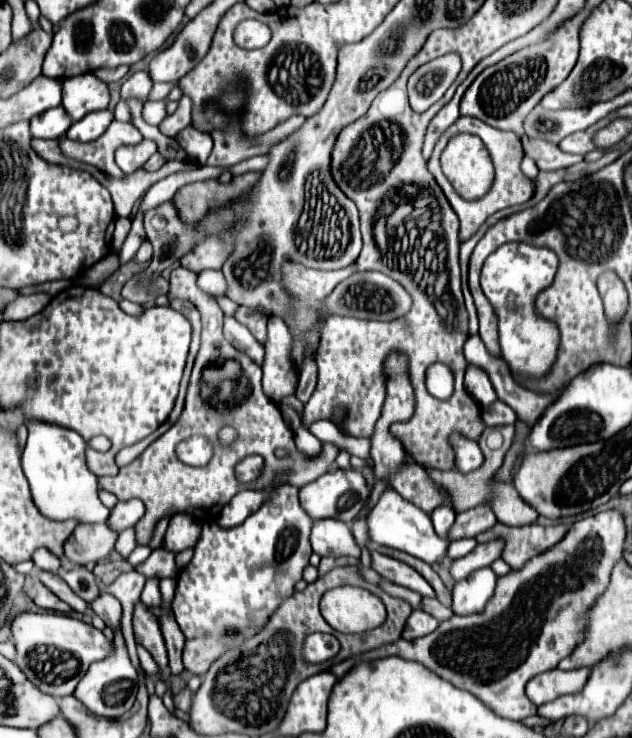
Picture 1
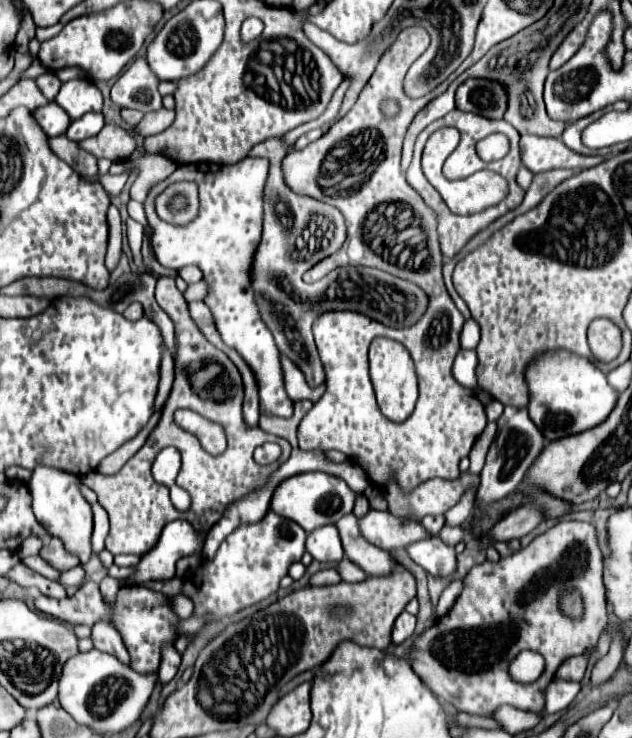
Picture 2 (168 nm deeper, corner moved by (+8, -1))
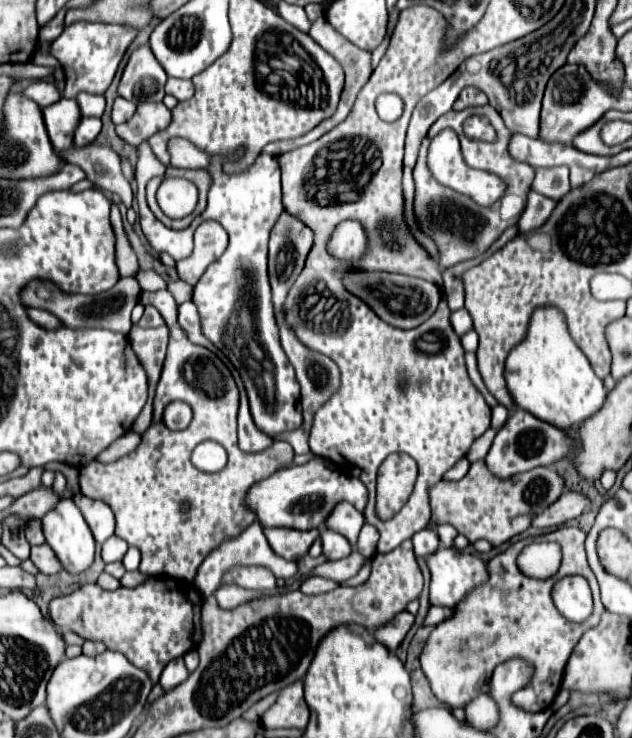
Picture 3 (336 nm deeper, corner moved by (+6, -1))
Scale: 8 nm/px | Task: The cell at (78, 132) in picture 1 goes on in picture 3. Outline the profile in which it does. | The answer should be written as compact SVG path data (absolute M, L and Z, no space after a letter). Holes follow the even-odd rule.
M81 117L77 129L75 129L75 145L83 147L95 141L95 137L101 131L101 119L99 117Z

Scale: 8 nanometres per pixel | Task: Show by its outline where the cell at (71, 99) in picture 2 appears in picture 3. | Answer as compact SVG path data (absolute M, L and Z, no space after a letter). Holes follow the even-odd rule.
M79 93L75 97L83 117L101 117L105 111L105 97L93 93Z

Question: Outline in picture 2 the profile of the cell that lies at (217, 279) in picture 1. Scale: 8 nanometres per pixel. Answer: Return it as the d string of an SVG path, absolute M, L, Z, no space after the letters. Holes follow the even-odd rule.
M187 265L187 267L183 267L183 269L179 269L177 271L183 279L185 279L185 283L197 283L197 281L201 281L201 269L199 267L195 267L195 265Z

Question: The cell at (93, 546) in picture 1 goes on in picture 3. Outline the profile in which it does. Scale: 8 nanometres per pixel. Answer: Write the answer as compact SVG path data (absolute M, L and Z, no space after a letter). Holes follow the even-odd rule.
M43 543L39 547L31 547L31 561L45 575L53 575L53 573L59 573L63 569L61 561L57 559L57 555L53 553L53 549L47 543Z

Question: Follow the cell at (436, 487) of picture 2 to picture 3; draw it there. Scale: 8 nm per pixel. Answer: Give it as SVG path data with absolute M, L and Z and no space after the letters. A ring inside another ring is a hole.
M485 461L471 463L469 473L459 481L439 481L429 489L431 525L451 523L461 535L475 543L487 539L493 547L499 547L525 531L531 517L539 515L563 493L563 479L551 467L535 467L533 471L515 475L507 481L493 477Z

